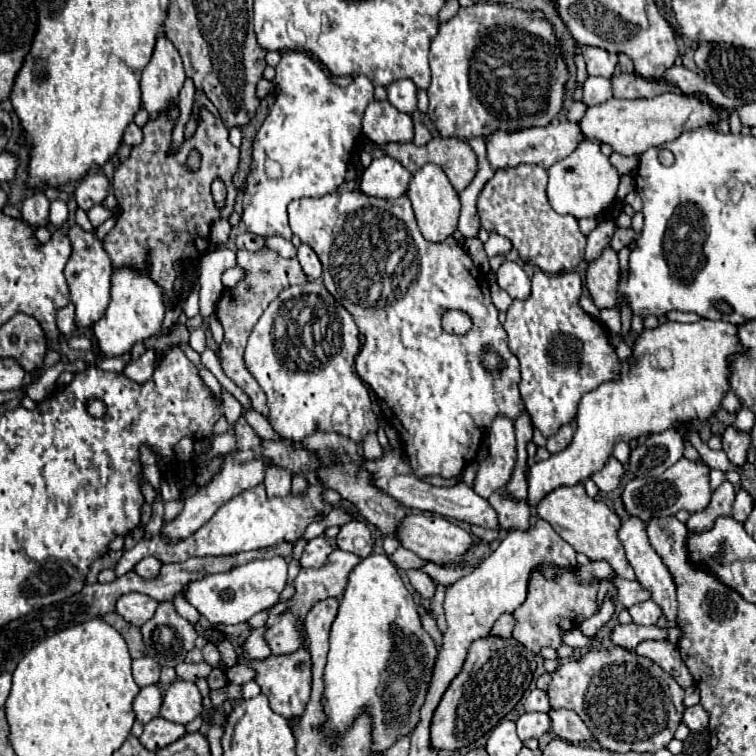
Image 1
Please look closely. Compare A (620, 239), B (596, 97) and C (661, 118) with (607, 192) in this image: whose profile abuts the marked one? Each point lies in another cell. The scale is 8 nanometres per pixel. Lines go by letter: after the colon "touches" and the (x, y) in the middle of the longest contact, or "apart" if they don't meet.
A: apart
B: apart
C: touches (592, 140)

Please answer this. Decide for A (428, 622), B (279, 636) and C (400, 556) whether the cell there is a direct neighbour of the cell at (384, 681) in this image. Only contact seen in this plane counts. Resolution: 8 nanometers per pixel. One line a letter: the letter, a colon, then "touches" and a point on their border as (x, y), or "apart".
A: touches (427, 632)
B: touches (348, 577)
C: touches (393, 562)

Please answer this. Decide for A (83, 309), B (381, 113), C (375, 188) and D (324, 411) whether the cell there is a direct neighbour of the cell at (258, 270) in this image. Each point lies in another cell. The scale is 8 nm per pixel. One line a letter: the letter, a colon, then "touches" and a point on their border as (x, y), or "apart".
A: apart
B: apart
C: apart
D: touches (247, 342)

